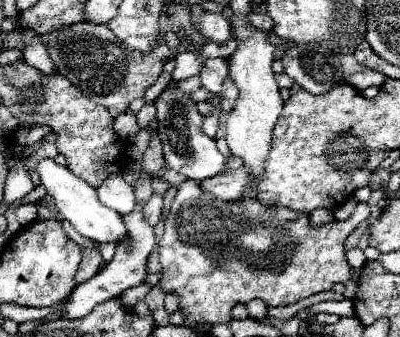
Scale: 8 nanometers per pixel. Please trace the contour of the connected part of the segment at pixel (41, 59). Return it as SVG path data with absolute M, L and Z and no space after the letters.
M25 30L25 42L27 42L27 48L23 52L23 58L27 64L35 66L37 70L41 70L43 74L57 74L57 68L53 64L53 60L49 58L45 46L41 46L35 38L35 32L31 30Z

